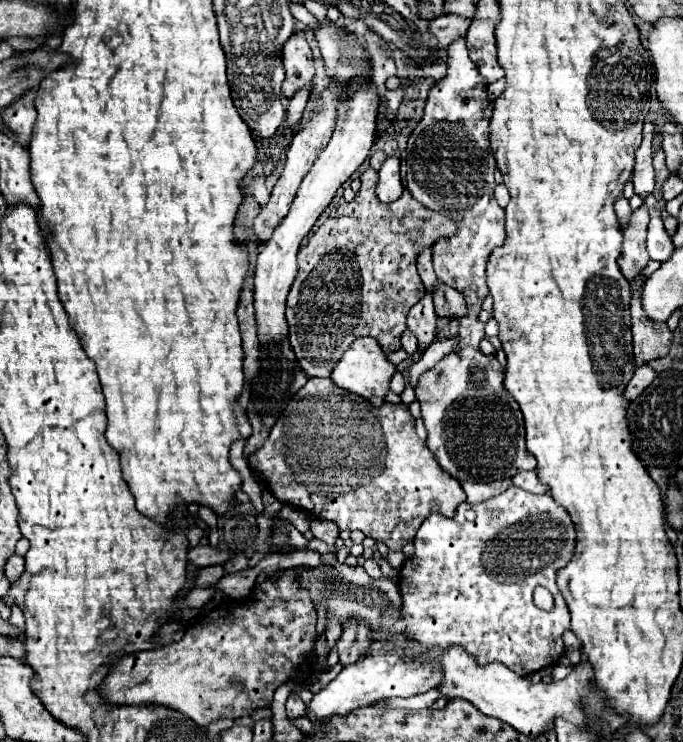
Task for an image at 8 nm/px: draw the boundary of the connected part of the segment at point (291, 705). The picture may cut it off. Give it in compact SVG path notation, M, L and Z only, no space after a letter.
M290 696L286 702L286 714L288 718L300 718L306 712L306 704L298 696Z

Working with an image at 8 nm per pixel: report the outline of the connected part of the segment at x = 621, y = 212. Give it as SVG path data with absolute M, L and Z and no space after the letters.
M620 198L616 202L616 214L618 214L618 220L620 220L620 226L624 228L626 226L626 220L630 220L630 206L628 206L628 200L626 198Z

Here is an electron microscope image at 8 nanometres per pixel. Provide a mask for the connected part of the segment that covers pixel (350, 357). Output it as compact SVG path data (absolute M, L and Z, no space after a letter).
M358 338L352 342L352 346L344 352L344 358L336 364L332 372L332 380L354 394L360 394L362 398L370 400L374 406L380 406L390 390L390 380L396 372L396 366L386 358L382 348L376 344L374 338Z

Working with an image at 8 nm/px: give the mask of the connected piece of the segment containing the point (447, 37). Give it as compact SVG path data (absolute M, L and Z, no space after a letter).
M440 16L430 22L430 32L438 38L438 48L448 48L448 44L458 40L458 36L466 38L468 26L470 20L462 20L462 16Z

